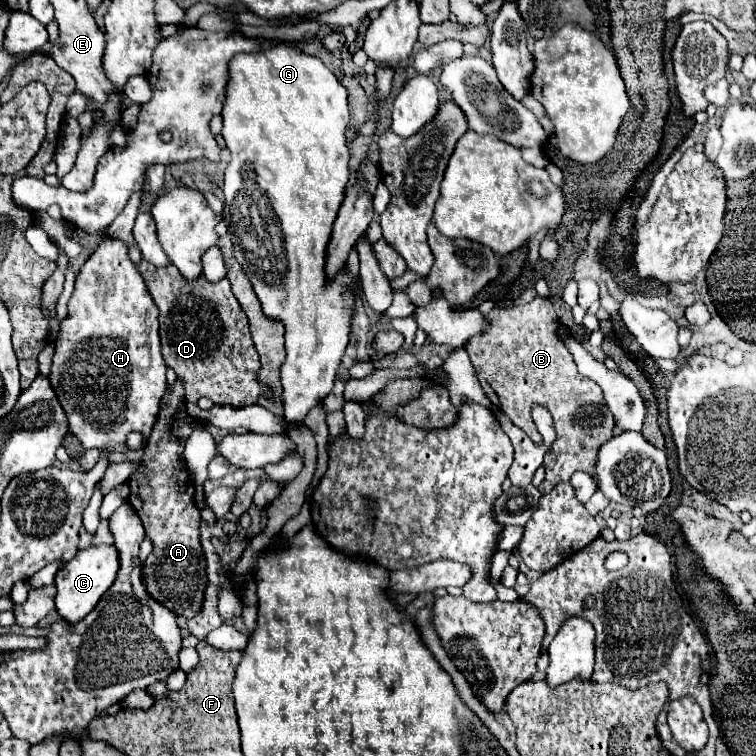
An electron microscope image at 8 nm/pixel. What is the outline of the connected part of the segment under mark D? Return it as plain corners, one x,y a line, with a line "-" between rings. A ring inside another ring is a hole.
140,261
140,275
160,309
160,339
166,365
176,371
186,389
186,401
196,403
200,397
212,399
216,405
246,407
254,405
260,395
270,395
268,389
256,383
260,357
248,329
248,317
230,289
230,281
210,283
204,277
188,285
174,265
154,267

